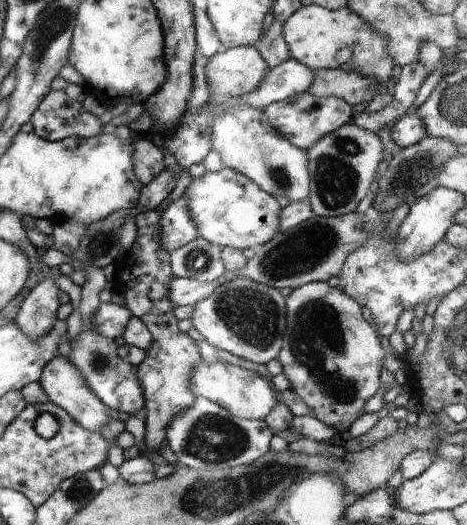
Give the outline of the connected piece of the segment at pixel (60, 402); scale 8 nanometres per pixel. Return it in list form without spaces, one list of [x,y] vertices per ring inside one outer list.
[[[55,356],[45,364],[38,381],[47,394],[49,402],[64,409],[82,428],[101,434],[102,427],[109,416],[105,412],[104,403],[86,386],[81,372],[64,356]]]

